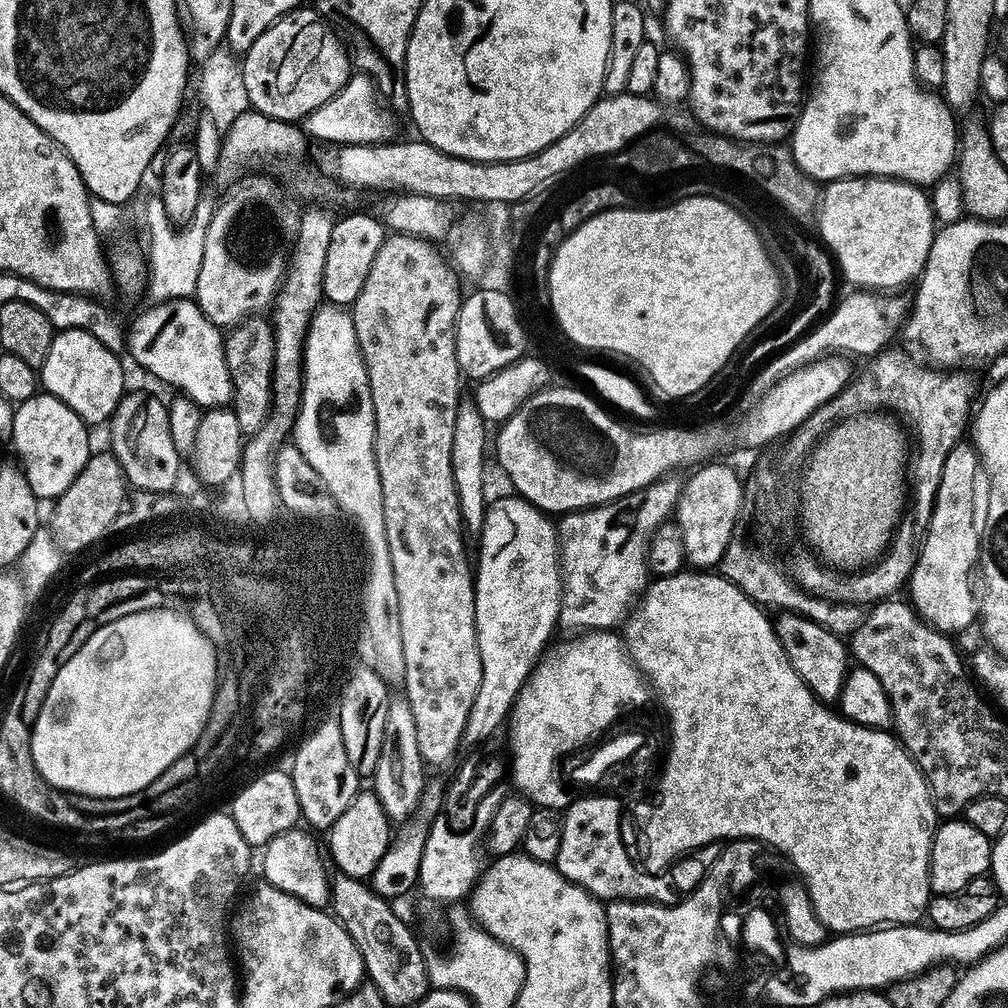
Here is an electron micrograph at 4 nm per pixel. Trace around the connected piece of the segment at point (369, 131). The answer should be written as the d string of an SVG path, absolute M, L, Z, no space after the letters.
M353 75L347 86L338 93L326 106L318 106L314 114L310 114L302 122L304 135L313 141L321 140L324 144L352 147L354 145L368 145L376 147L378 144L389 143L395 136L394 126L388 118L387 111L380 108L380 96L373 81L366 75Z

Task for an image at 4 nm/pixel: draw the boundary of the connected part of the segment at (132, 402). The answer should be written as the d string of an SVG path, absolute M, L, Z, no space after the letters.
M128 398L117 409L115 416L110 421L113 432L113 446L111 455L116 457L124 468L125 477L133 489L141 492L171 493L180 480L180 463L182 457L175 449L174 439L170 428L169 405L160 400L148 400L143 404L143 399Z

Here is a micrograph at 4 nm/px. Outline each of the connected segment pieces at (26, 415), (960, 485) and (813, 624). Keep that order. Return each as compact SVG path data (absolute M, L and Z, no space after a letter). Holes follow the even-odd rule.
M37 394L15 409L11 443L16 444L19 463L34 490L37 500L55 502L74 486L82 470L92 459L89 425L85 424L70 406L47 394ZM24 463L24 464L23 464Z
M963 442L954 447L946 461L932 525L910 581L912 607L937 632L961 634L977 623L978 592L976 596L972 575L975 572L977 575L982 560L991 493L992 481L988 478L975 443Z
M796 612L783 613L776 620L776 632L783 642L791 664L799 676L810 686L821 701L834 704L843 695L845 682L850 671L850 650L847 643L819 621L796 615Z

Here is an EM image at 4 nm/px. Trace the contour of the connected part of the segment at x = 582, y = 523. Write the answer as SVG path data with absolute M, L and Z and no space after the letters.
M665 478L657 484L652 484L642 492L635 492L621 500L615 500L609 504L603 504L597 508L587 508L584 512L569 512L559 521L558 531L560 533L560 569L564 575L564 605L560 611L559 627L566 628L570 634L583 634L590 632L610 632L619 629L627 621L631 611L636 607L641 596L648 590L650 583L650 561L652 541L660 533L660 529L675 517L676 507L680 504L682 484L676 478Z

